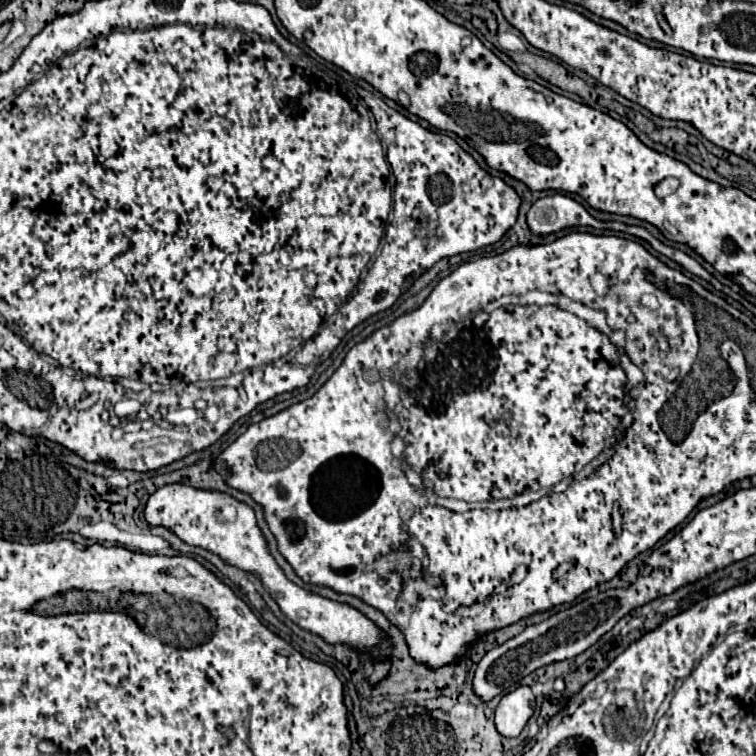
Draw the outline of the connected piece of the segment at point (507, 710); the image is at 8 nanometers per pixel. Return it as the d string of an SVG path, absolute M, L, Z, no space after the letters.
M527 685L507 693L495 709L495 727L503 737L517 737L535 709L535 695Z

